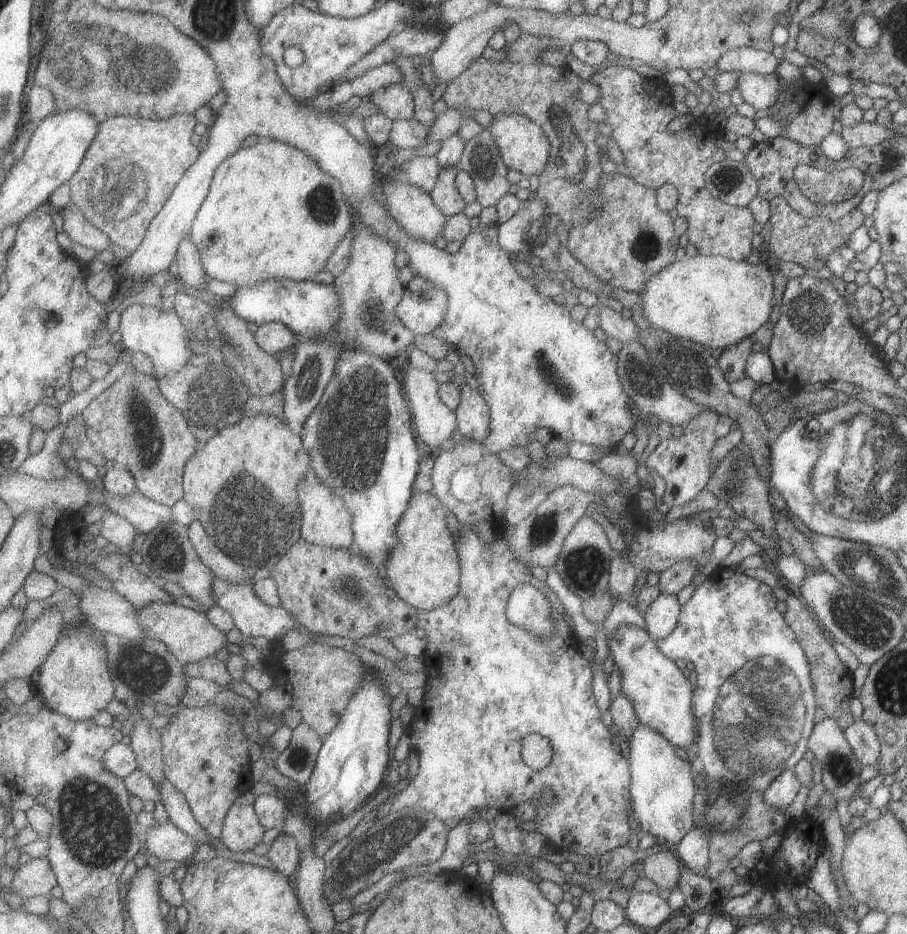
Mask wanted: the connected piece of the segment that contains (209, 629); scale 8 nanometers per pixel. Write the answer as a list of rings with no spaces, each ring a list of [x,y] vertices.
[[[156,602],[140,612],[142,625],[149,638],[157,639],[170,647],[184,665],[216,657],[230,643],[228,634],[218,628],[204,610],[185,608],[178,602]]]

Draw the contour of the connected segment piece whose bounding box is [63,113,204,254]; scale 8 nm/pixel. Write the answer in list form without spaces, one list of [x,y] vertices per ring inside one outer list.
[[[179,113],[168,119],[137,118],[134,115],[108,119],[102,124],[99,138],[91,147],[78,175],[70,182],[72,198],[63,211],[70,205],[79,209],[94,227],[106,232],[115,244],[131,254],[136,253],[185,175],[202,158],[204,151],[199,149],[198,142],[194,142],[194,138],[198,138],[198,124],[198,118],[191,113]]]

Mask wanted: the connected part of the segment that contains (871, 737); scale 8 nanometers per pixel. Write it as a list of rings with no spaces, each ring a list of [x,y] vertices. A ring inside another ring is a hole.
[[[859,718],[848,726],[843,734],[863,767],[877,764],[881,756],[881,747],[878,736],[870,724]]]

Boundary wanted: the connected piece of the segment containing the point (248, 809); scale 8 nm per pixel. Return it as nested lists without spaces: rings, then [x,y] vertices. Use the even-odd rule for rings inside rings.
[[[254,792],[245,793],[228,814],[222,841],[233,852],[253,851],[269,830],[258,815],[257,798]]]

